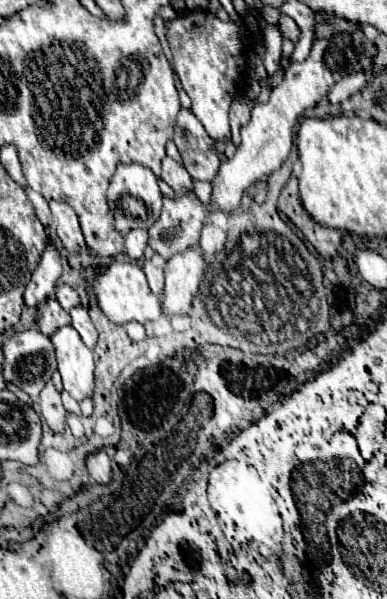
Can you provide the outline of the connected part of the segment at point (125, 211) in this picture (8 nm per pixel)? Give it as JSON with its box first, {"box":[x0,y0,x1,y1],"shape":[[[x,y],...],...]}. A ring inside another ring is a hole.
{"box":[107,163,161,237],"shape":[[[131,163],[131,165],[119,165],[115,175],[109,181],[109,189],[107,189],[107,205],[113,217],[113,225],[115,229],[125,237],[129,233],[129,229],[141,227],[141,229],[149,229],[151,223],[155,223],[155,219],[159,217],[161,211],[161,191],[157,187],[157,177],[151,169]]]}

